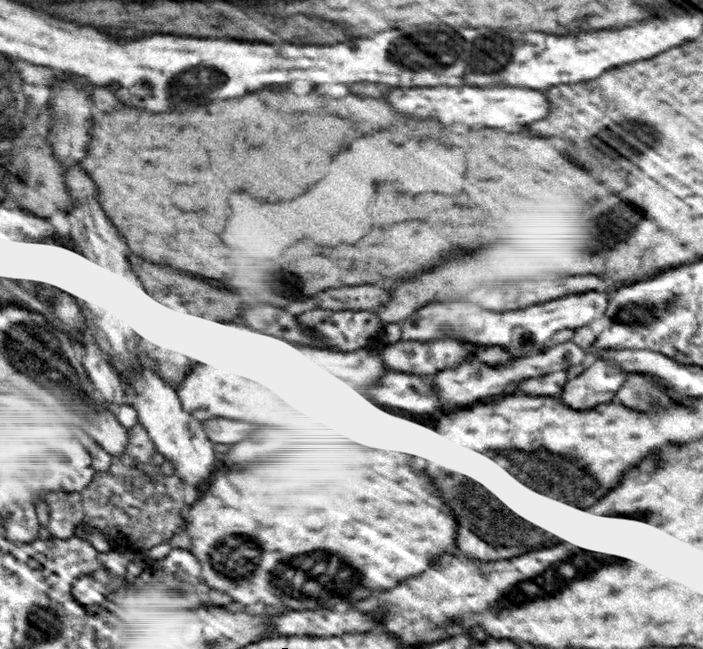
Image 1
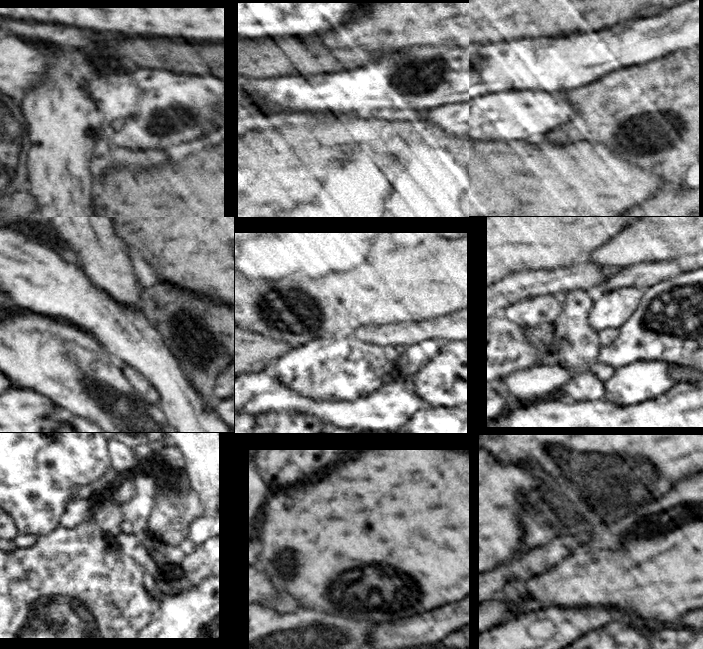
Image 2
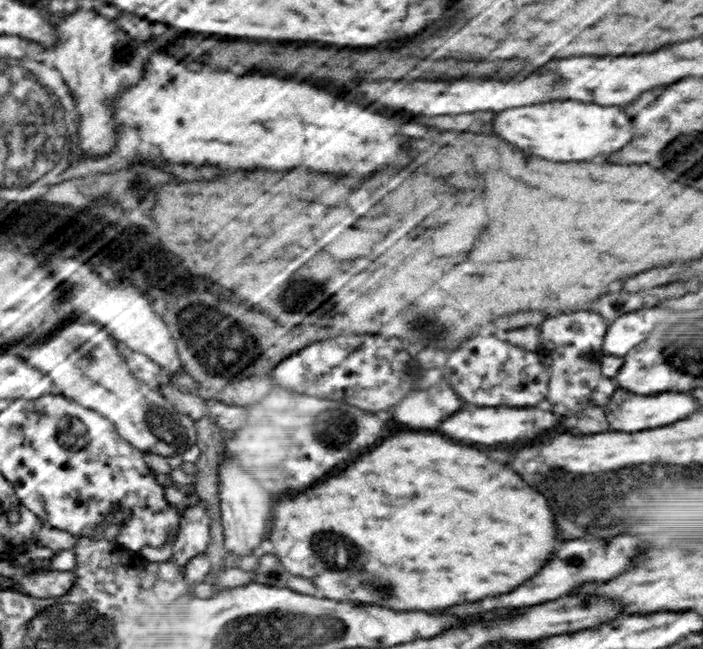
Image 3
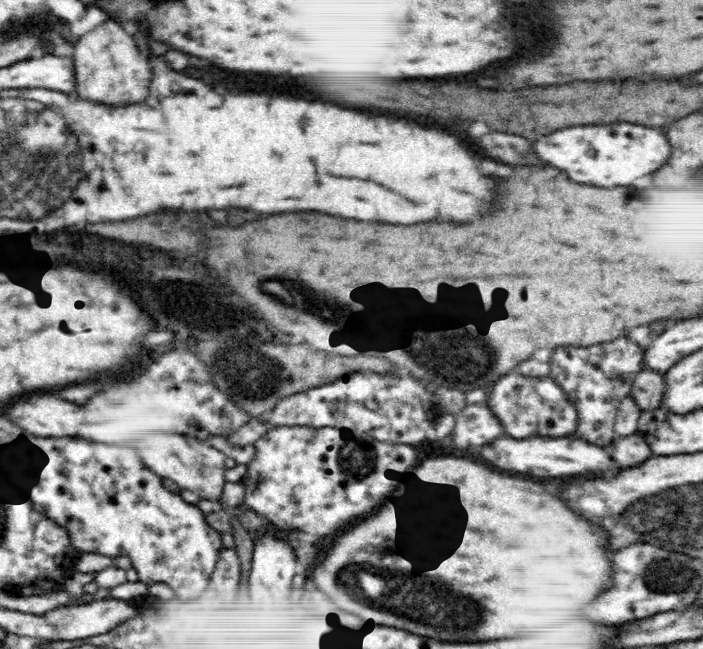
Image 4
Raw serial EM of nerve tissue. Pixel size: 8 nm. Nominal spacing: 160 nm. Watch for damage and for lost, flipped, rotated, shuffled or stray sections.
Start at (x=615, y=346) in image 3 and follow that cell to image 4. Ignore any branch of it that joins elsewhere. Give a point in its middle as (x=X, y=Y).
(x=697, y=334)

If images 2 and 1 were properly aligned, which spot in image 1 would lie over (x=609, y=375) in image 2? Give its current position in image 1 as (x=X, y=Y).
(x=586, y=377)

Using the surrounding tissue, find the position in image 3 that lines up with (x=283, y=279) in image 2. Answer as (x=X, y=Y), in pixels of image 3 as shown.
(x=302, y=265)

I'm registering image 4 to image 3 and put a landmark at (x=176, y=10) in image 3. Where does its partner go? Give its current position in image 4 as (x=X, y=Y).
(x=189, y=37)

